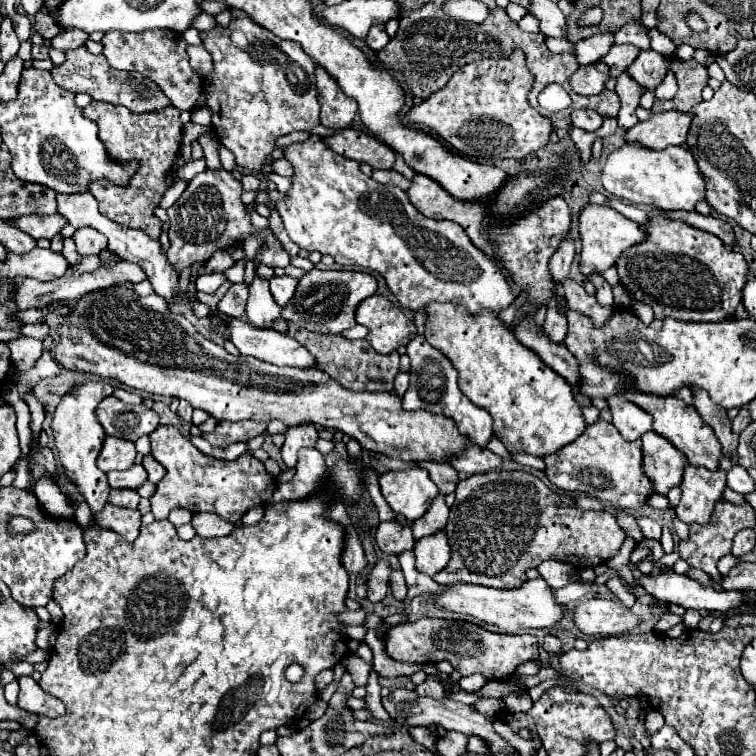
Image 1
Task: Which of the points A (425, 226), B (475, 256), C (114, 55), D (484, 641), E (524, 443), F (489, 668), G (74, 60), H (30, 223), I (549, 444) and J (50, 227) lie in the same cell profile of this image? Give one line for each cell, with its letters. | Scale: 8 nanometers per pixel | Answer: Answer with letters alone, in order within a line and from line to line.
A B
C
D F
E I
G
H J

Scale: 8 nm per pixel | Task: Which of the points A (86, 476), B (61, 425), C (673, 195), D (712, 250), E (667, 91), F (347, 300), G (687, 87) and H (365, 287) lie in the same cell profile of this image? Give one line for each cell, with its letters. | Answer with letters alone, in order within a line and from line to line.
A B
C
D
E
F H
G

